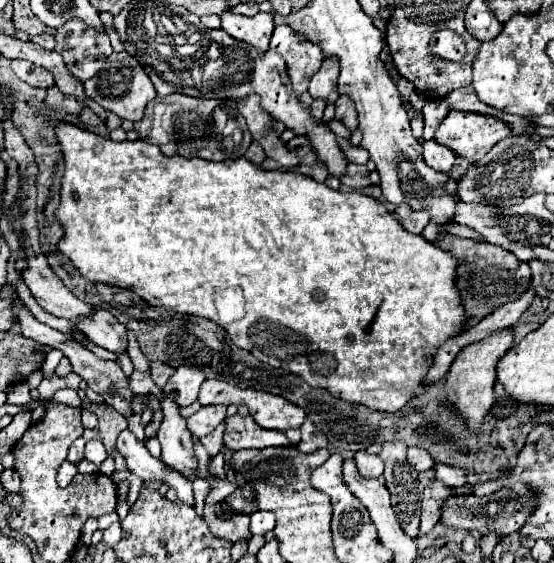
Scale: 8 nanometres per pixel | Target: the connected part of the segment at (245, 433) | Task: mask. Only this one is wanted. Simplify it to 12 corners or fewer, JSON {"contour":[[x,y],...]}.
{"contour":[[250,414],[228,416],[232,450],[292,446],[284,432],[260,428]]}

